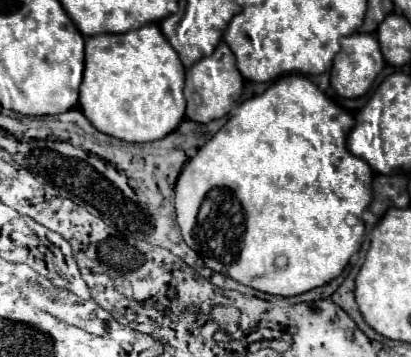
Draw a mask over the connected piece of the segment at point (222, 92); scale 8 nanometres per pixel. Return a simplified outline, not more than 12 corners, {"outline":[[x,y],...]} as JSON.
{"outline":[[222,41],[186,75],[186,117],[210,123],[242,91]]}

